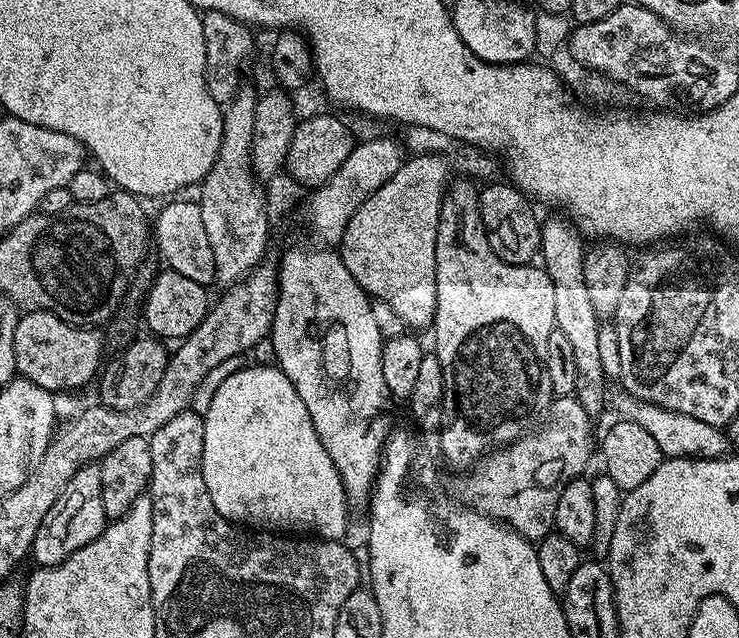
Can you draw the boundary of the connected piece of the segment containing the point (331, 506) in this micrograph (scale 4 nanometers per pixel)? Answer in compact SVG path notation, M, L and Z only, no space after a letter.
M252 364L230 374L218 386L208 411L203 415L202 474L206 478L206 490L214 502L214 510L237 526L343 541L348 532L350 505L342 478L326 446L322 446L310 410L306 408L306 402L302 402L296 384L290 382L280 367L269 364Z

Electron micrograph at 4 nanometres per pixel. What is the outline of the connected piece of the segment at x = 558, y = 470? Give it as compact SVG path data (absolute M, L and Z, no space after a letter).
M575 395L555 397L547 420L548 425L545 428L538 429L537 427L512 444L505 444L504 447L489 452L475 465L471 473L473 476L468 480L469 486L472 487L473 501L471 500L471 503L479 511L492 517L493 520L507 524L509 528L513 528L521 536L533 542L543 540L553 531L558 498L562 490L570 481L585 475L584 467L592 456L593 417L584 409Z

